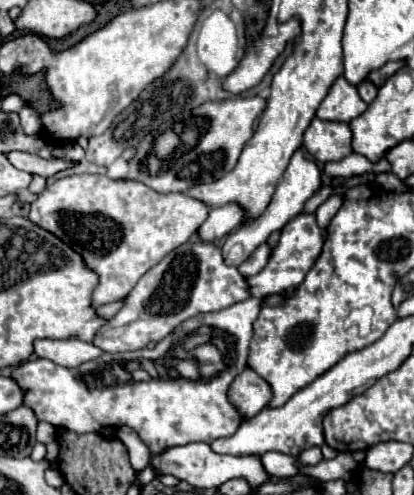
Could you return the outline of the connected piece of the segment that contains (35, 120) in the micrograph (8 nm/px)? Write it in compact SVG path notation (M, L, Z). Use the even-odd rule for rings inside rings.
M24 106L20 110L20 118L22 118L22 128L26 134L38 134L42 132L42 114L34 108L34 106Z

